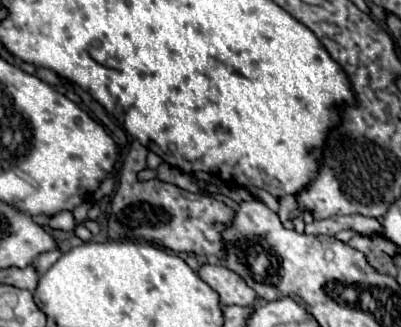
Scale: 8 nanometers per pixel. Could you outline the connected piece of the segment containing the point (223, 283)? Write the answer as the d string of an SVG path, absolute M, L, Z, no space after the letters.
M206 263L198 271L200 279L206 281L218 295L220 295L220 305L240 305L240 307L250 307L254 305L256 293L240 279L234 271L226 269L224 265L216 263Z

